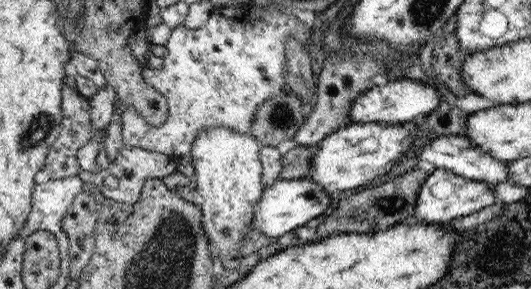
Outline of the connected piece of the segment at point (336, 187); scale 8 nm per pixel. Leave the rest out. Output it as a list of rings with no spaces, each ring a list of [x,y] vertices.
[[[355,123],[347,125],[325,137],[317,151],[311,155],[311,167],[307,177],[315,182],[329,195],[345,192],[357,186],[363,186],[375,178],[385,176],[396,166],[402,157],[407,156],[414,141],[414,133],[418,130],[403,129],[403,125],[385,125],[384,123]]]

